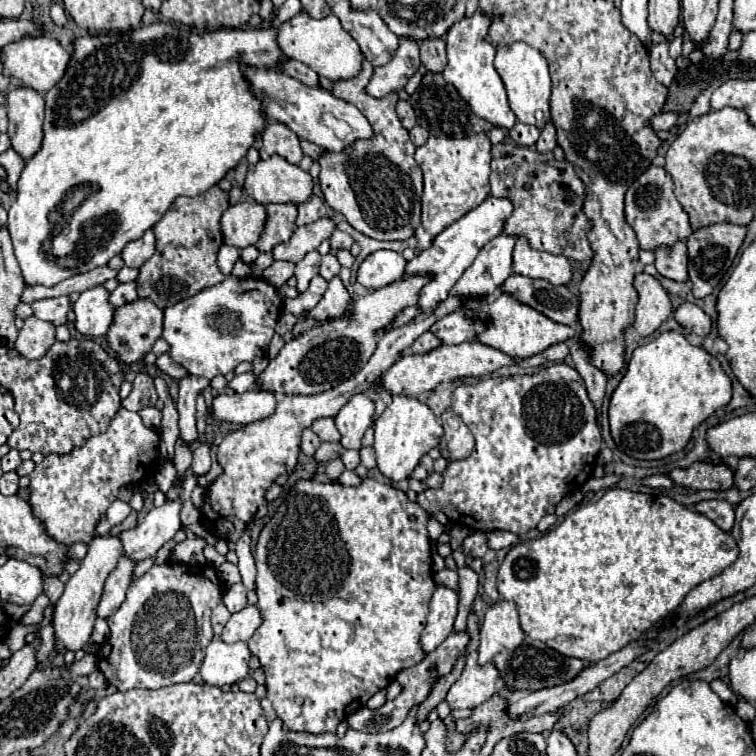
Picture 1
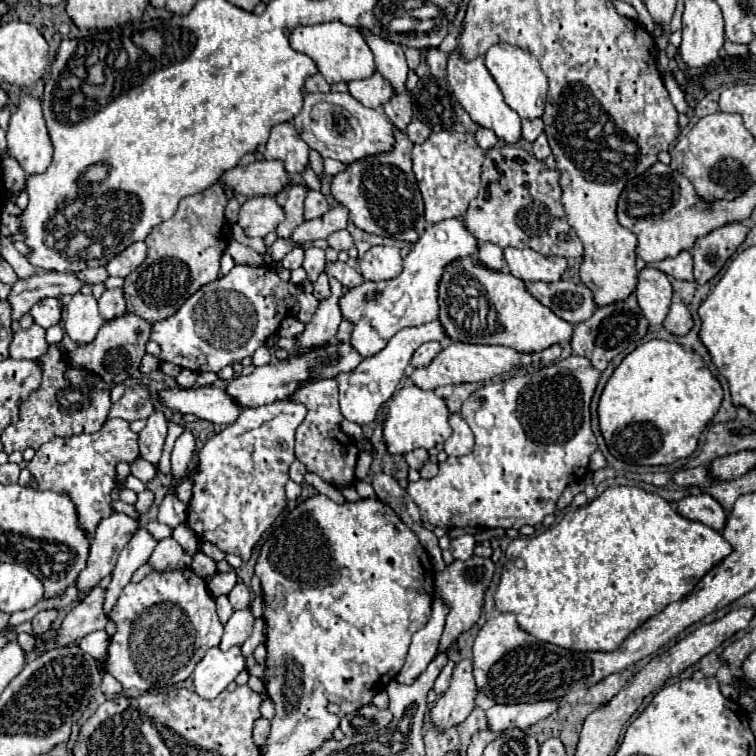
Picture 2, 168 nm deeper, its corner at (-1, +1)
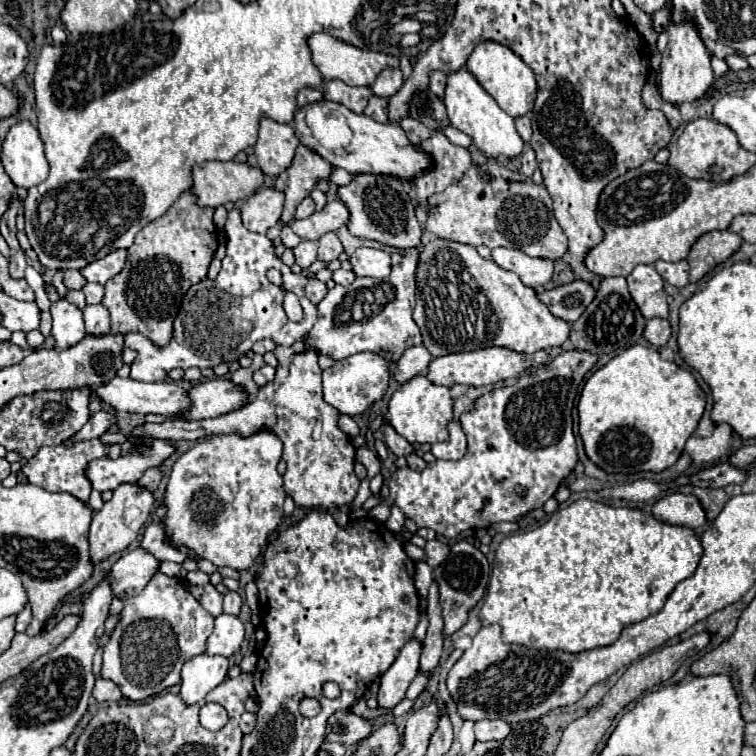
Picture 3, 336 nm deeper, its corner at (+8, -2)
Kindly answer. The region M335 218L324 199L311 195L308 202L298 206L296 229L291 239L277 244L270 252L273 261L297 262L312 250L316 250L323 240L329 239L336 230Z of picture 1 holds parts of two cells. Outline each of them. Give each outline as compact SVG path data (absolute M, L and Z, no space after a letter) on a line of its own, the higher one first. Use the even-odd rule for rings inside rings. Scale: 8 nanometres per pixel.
M311 195L308 202L298 206L296 227L311 224L323 217L330 216L330 210L324 199Z
M330 215L311 224L296 227L291 239L277 244L270 252L273 261L292 262L296 265L305 255L316 250L323 240L330 238L332 232L336 230L334 221L335 218Z

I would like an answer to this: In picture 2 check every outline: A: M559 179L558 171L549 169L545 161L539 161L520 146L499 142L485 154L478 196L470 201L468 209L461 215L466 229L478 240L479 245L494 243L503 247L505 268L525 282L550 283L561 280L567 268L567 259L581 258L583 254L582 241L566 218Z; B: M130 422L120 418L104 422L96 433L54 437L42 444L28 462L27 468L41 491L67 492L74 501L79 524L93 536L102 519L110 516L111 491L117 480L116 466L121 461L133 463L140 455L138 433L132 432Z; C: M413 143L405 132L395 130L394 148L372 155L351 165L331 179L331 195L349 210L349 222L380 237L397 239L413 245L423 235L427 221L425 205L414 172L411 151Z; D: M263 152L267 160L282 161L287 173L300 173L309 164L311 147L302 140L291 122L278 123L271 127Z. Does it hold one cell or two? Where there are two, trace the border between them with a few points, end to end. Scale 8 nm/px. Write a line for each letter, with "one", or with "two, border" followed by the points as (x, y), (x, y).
A: two, border (503, 248), (506, 246), (529, 247), (544, 255), (563, 256), (566, 260)
B: one
C: one
D: one

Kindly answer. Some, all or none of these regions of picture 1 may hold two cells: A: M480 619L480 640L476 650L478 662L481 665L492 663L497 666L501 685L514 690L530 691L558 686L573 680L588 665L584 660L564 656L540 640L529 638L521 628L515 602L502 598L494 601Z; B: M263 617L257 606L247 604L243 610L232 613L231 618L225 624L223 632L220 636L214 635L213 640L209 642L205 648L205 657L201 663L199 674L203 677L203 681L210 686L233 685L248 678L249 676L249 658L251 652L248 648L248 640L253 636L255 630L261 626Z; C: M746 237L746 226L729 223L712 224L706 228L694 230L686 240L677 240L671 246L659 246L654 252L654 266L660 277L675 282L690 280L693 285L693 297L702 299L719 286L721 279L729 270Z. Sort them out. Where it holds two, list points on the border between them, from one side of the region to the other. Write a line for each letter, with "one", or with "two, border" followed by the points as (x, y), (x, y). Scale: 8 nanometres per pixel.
A: one
B: two, border (219, 636), (229, 643), (239, 640), (247, 642)
C: two, border (686, 240), (687, 260), (688, 279)

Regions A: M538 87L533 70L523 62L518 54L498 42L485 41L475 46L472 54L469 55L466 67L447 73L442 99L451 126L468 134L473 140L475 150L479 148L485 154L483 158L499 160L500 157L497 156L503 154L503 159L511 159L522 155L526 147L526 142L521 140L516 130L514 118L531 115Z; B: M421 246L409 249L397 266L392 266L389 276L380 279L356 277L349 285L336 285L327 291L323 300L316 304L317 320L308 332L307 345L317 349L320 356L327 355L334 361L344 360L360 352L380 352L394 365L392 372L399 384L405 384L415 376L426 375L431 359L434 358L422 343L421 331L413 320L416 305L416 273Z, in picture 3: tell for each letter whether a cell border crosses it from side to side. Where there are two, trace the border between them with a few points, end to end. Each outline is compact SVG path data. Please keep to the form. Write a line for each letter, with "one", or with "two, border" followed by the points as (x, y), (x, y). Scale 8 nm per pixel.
A: two, border (466, 67), (494, 101), (513, 119)
B: two, border (422, 343), (410, 345), (396, 359), (394, 365)

